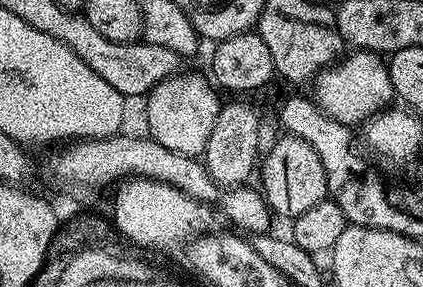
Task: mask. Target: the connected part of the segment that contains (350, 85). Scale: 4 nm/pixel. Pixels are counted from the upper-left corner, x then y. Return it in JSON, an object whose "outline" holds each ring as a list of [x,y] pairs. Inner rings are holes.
{"outline":[[[354,50],[333,66],[327,66],[317,78],[313,79],[313,86],[312,97],[319,108],[332,120],[343,122],[349,127],[353,127],[354,122],[362,124],[375,114],[381,114],[393,103],[390,101],[395,101],[396,98],[389,65],[379,55],[368,50]]]}

